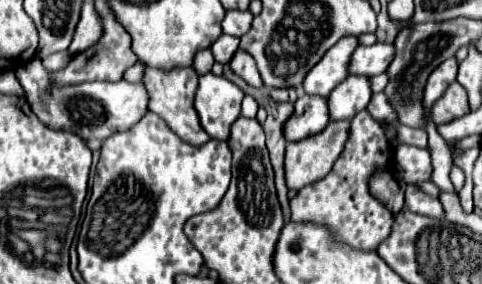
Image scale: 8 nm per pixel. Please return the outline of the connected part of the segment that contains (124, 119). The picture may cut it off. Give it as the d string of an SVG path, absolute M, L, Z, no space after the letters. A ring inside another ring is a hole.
M32 59L28 65L16 69L16 79L26 91L26 99L32 111L40 117L40 121L50 129L70 129L80 137L96 137L106 139L114 131L126 131L134 127L144 113L148 111L148 91L144 83L130 83L120 79L116 83L98 81L98 83L82 83L82 87L60 87L50 91L48 71L42 67L40 59Z

